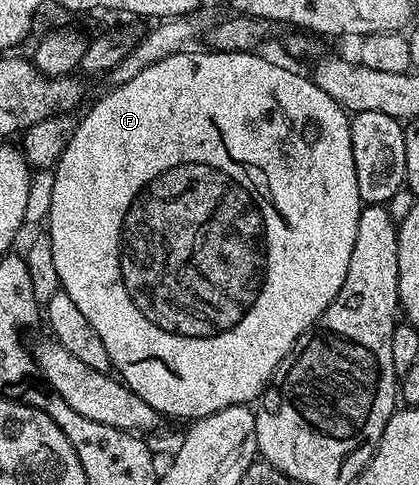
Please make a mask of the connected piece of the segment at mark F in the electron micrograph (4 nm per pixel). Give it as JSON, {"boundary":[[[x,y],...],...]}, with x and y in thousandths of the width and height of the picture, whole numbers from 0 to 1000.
{"boundary":[[[439,101],[356,134],[356,142],[337,142],[317,167],[298,167],[298,175],[286,179],[265,179],[258,196],[246,196],[208,229],[200,245],[191,243],[179,258],[174,282],[155,299],[138,336],[131,338],[126,355],[131,371],[126,373],[126,406],[122,441],[117,445],[117,482],[122,503],[126,505],[126,538],[136,544],[136,571],[141,590],[155,602],[165,604],[174,629],[193,637],[203,662],[222,670],[222,687],[241,695],[241,705],[251,709],[251,728],[260,728],[272,771],[282,775],[291,790],[337,827],[365,835],[365,843],[379,849],[382,858],[399,860],[411,856],[418,864],[446,864],[463,868],[482,864],[487,856],[506,856],[539,839],[566,839],[573,835],[599,835],[616,825],[618,816],[637,804],[649,773],[673,740],[704,722],[704,707],[726,687],[737,680],[747,668],[785,637],[795,612],[814,604],[814,588],[823,588],[823,563],[833,555],[833,530],[842,530],[842,497],[852,497],[852,456],[871,425],[864,410],[857,408],[852,390],[852,348],[842,340],[842,299],[838,297],[838,245],[831,231],[811,221],[785,192],[757,184],[757,175],[730,153],[711,155],[704,146],[692,146],[685,138],[673,138],[666,130],[644,130],[637,122],[625,122],[618,109],[599,105],[580,107],[518,107],[511,101],[496,105],[456,105],[465,101]]]}

